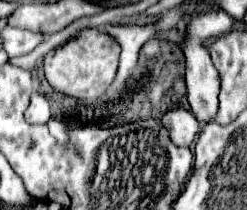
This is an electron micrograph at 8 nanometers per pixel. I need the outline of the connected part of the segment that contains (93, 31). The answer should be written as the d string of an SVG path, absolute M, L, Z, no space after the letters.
M86 28L80 30L76 38L68 40L66 44L44 56L44 72L54 90L80 100L96 100L112 84L118 70L118 56L120 46L108 32L98 28Z

